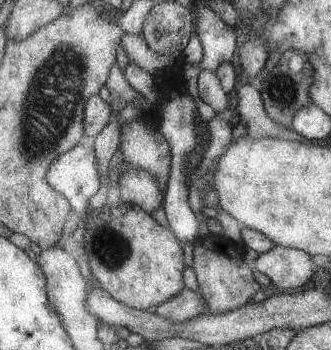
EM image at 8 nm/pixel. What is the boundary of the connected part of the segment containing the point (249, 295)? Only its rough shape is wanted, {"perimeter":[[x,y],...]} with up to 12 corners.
{"perimeter":[[215,229],[192,267],[209,312],[251,302],[262,285],[244,248]]}

